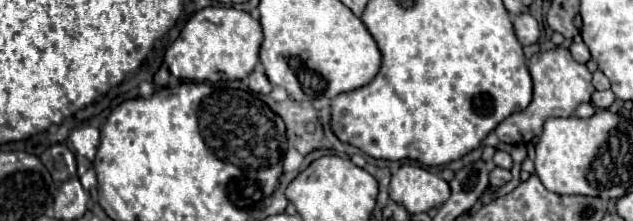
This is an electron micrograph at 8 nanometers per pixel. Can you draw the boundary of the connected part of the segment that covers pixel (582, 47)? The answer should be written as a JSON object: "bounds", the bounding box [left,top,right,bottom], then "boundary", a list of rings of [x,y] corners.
{"bounds":[569,43,591,63],"boundary":[[[573,43],[569,47],[569,51],[571,51],[571,55],[573,55],[573,59],[577,63],[587,63],[591,59],[591,53],[589,53],[589,49],[587,49],[585,43]]]}

